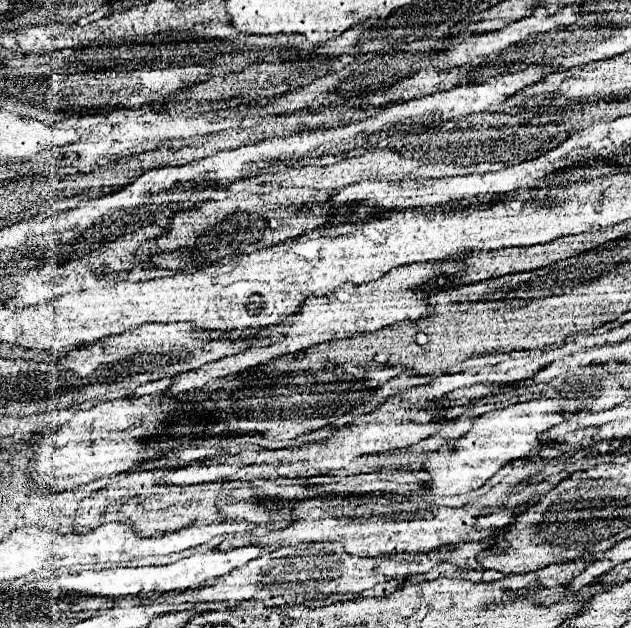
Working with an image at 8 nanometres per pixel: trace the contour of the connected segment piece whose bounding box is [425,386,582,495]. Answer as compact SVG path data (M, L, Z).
M570 386L559 393L559 399L542 398L518 403L473 419L473 429L465 437L447 441L447 445L437 453L425 453L425 471L431 475L427 495L463 495L479 489L503 465L517 459L529 459L531 455L540 453L543 445L553 445L551 439L541 439L540 434L564 420L554 417L554 413L576 412L581 407L582 401Z

